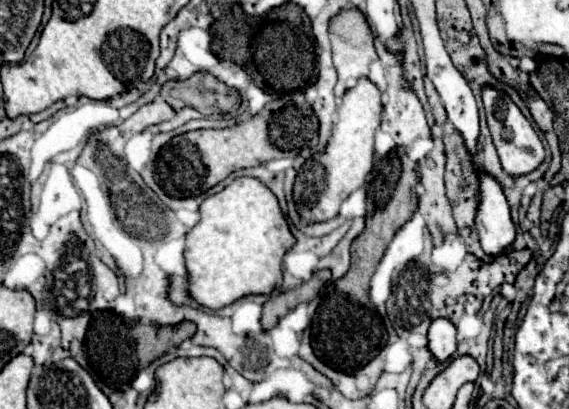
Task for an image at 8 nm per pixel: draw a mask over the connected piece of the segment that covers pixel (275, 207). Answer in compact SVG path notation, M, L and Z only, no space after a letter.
M238 177L200 205L200 221L186 235L190 295L204 307L220 309L244 295L270 295L282 287L282 259L296 239L276 195L256 177Z

